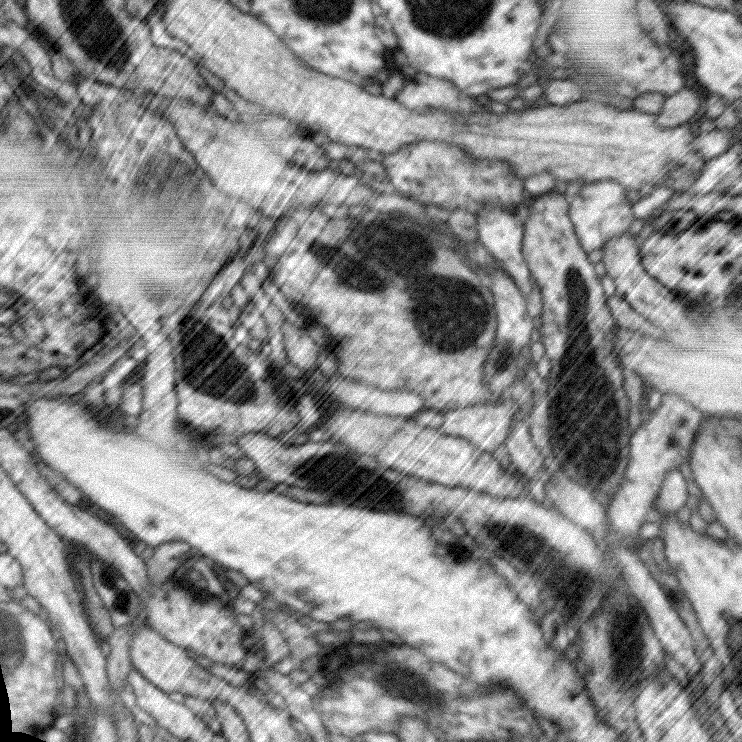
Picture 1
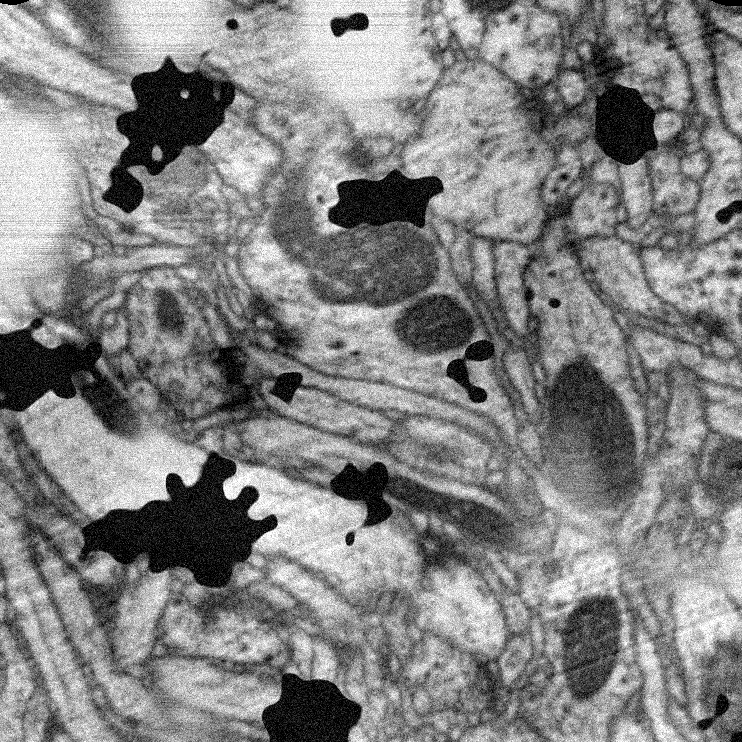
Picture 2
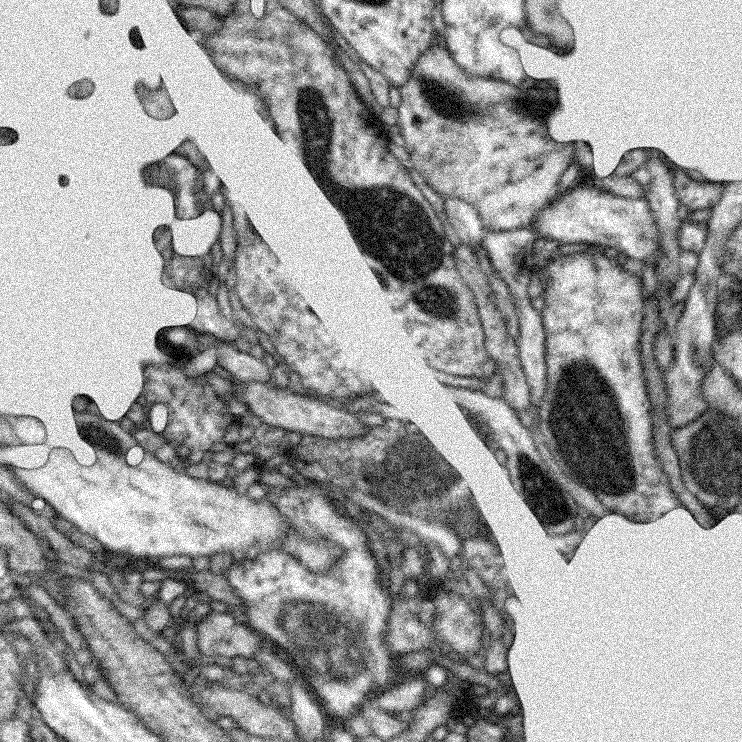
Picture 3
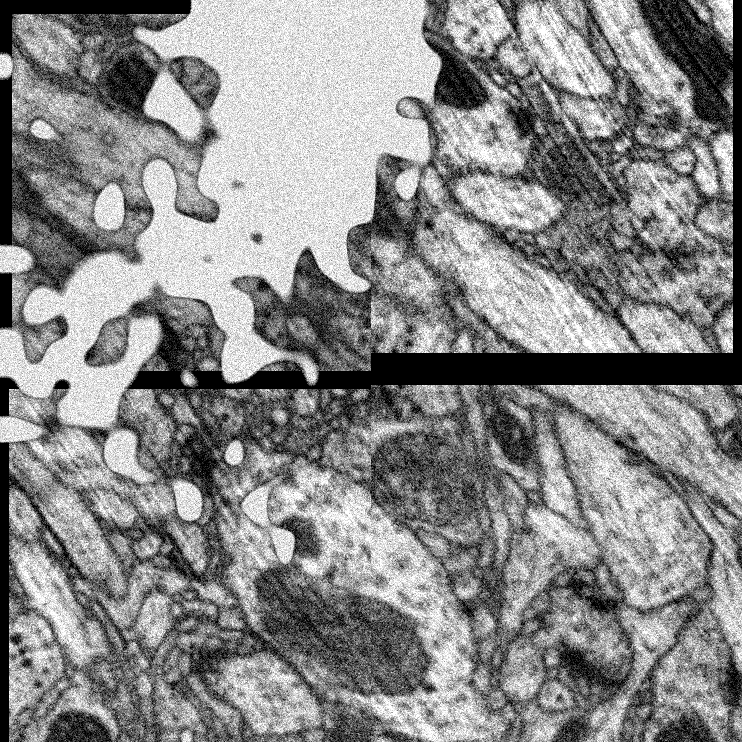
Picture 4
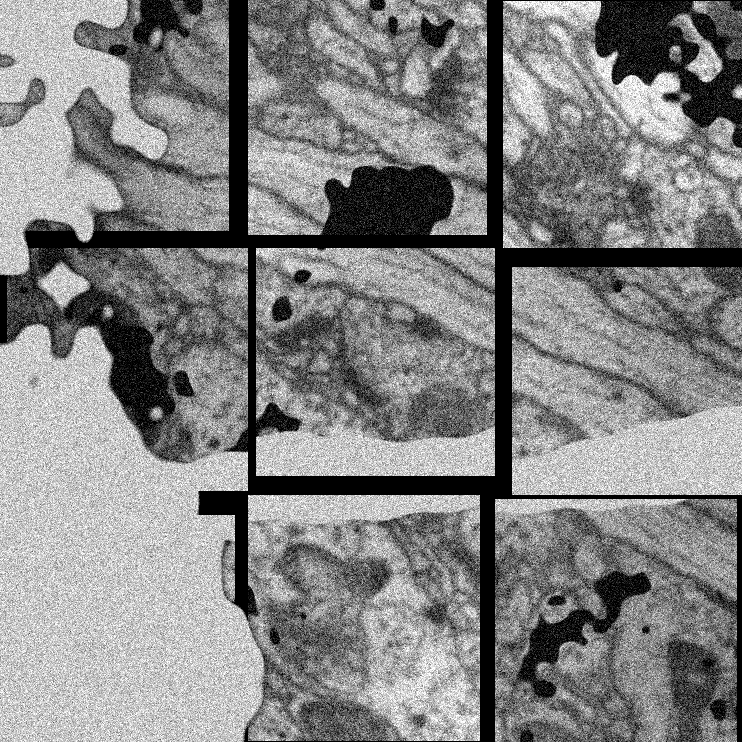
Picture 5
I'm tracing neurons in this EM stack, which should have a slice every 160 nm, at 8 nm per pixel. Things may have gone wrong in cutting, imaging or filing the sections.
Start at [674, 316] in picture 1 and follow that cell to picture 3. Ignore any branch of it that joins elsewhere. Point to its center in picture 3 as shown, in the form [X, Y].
[581, 215]

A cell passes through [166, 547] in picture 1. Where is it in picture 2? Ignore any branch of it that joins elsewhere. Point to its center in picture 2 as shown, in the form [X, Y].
[140, 609]

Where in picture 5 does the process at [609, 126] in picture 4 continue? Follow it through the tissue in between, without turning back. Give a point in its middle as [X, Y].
[553, 70]

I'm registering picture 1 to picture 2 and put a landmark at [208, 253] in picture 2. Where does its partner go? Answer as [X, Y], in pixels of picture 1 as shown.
[233, 282]

